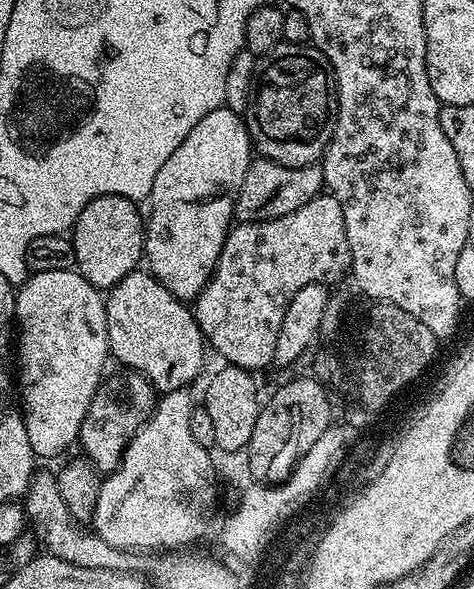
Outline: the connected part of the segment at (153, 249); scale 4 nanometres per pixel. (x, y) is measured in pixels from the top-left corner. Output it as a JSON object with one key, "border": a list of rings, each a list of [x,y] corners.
{"border":[[[222,105],[214,112],[206,112],[206,116],[190,128],[186,140],[170,152],[170,160],[166,160],[166,164],[158,168],[158,176],[154,176],[154,188],[150,195],[152,215],[147,215],[144,231],[144,258],[151,274],[185,304],[196,299],[212,278],[218,256],[234,222],[234,196],[253,161],[254,147],[252,137],[248,135],[248,123],[237,111]]]}

